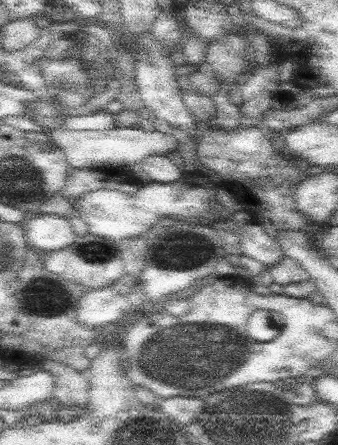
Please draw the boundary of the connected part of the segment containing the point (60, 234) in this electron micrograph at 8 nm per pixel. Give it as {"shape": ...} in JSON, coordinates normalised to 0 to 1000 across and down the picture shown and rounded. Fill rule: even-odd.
{"shape":[[[127,479],[68,501],[80,539],[115,562],[186,562],[225,542],[225,526],[204,485]]]}

